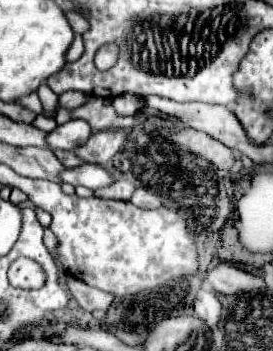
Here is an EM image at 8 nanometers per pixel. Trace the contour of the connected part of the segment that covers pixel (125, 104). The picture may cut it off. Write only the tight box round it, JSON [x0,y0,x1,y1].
[112,95,144,115]

